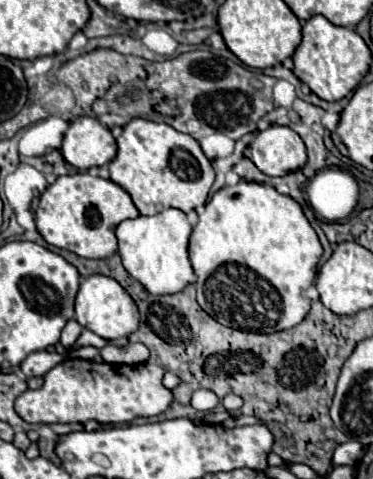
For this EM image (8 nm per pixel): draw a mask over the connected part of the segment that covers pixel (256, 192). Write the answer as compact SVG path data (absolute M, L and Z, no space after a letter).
M239 182L237 186L217 190L189 238L189 258L197 274L199 306L219 324L243 332L279 332L297 326L309 312L307 288L315 280L321 254L319 238L301 206L291 196L279 194L273 186L257 182Z

